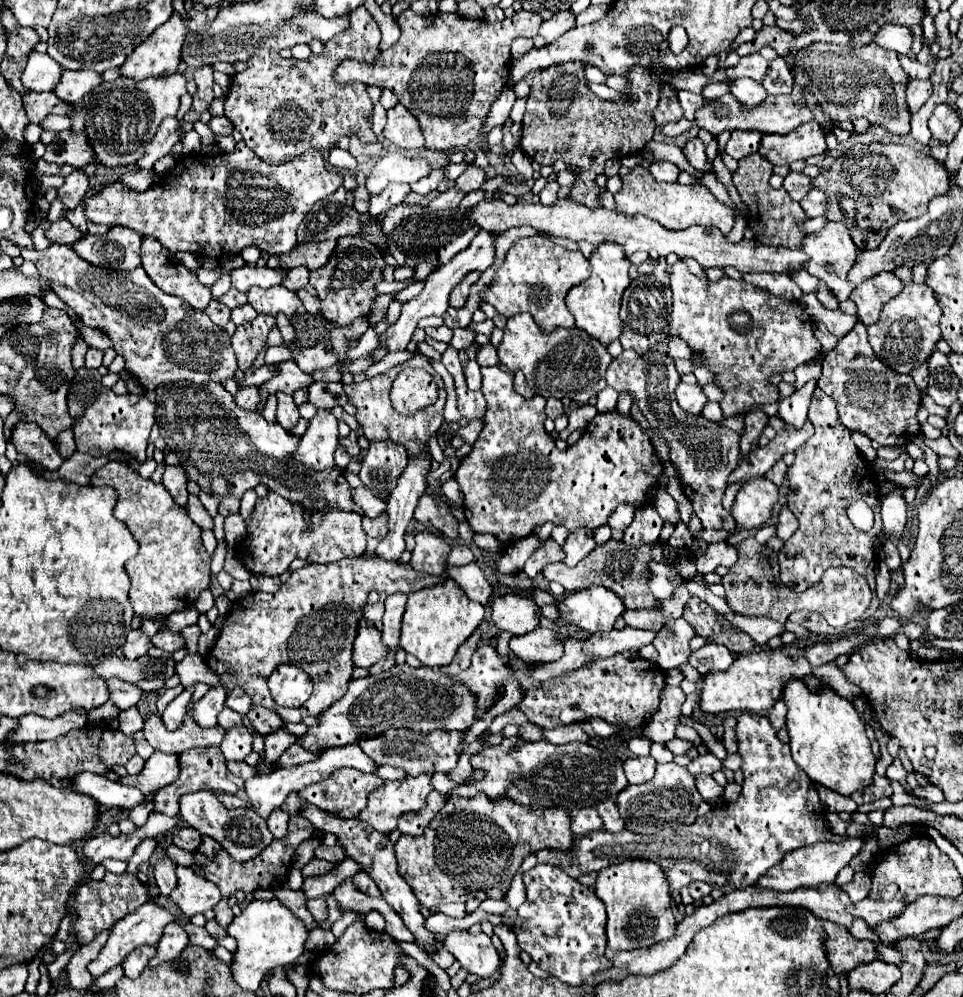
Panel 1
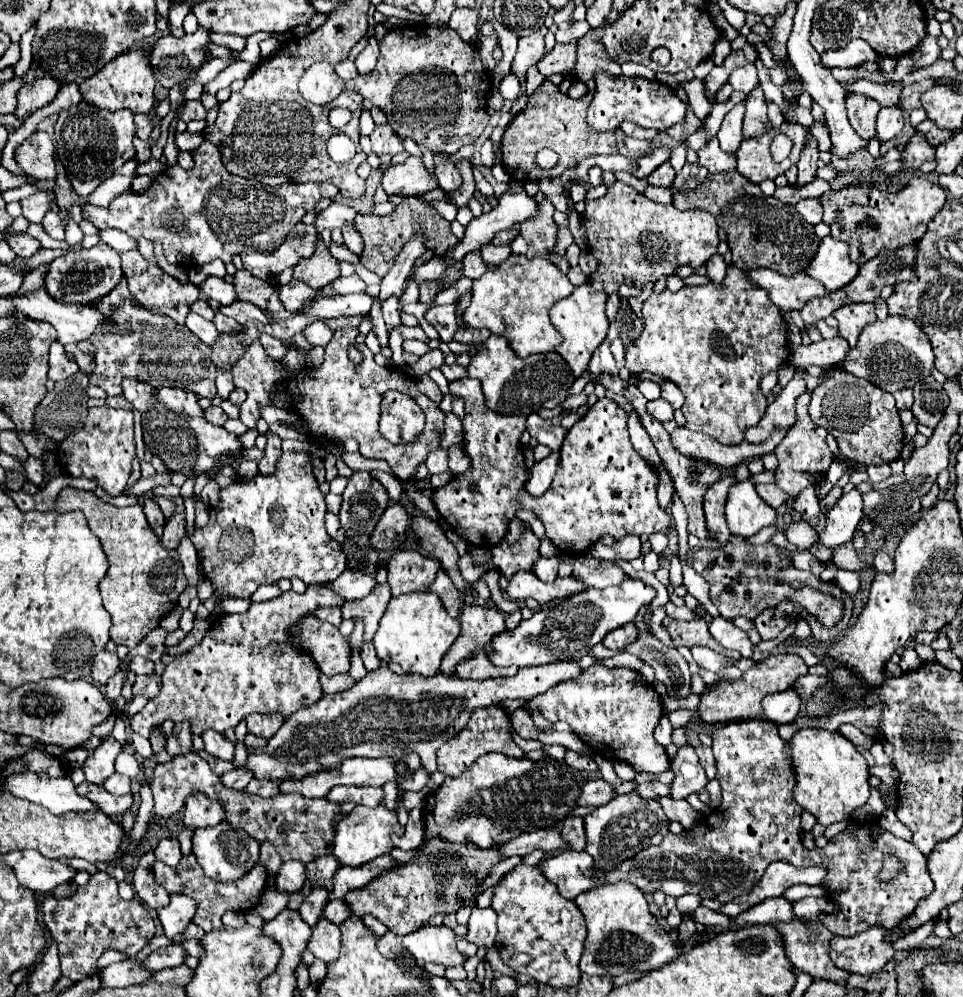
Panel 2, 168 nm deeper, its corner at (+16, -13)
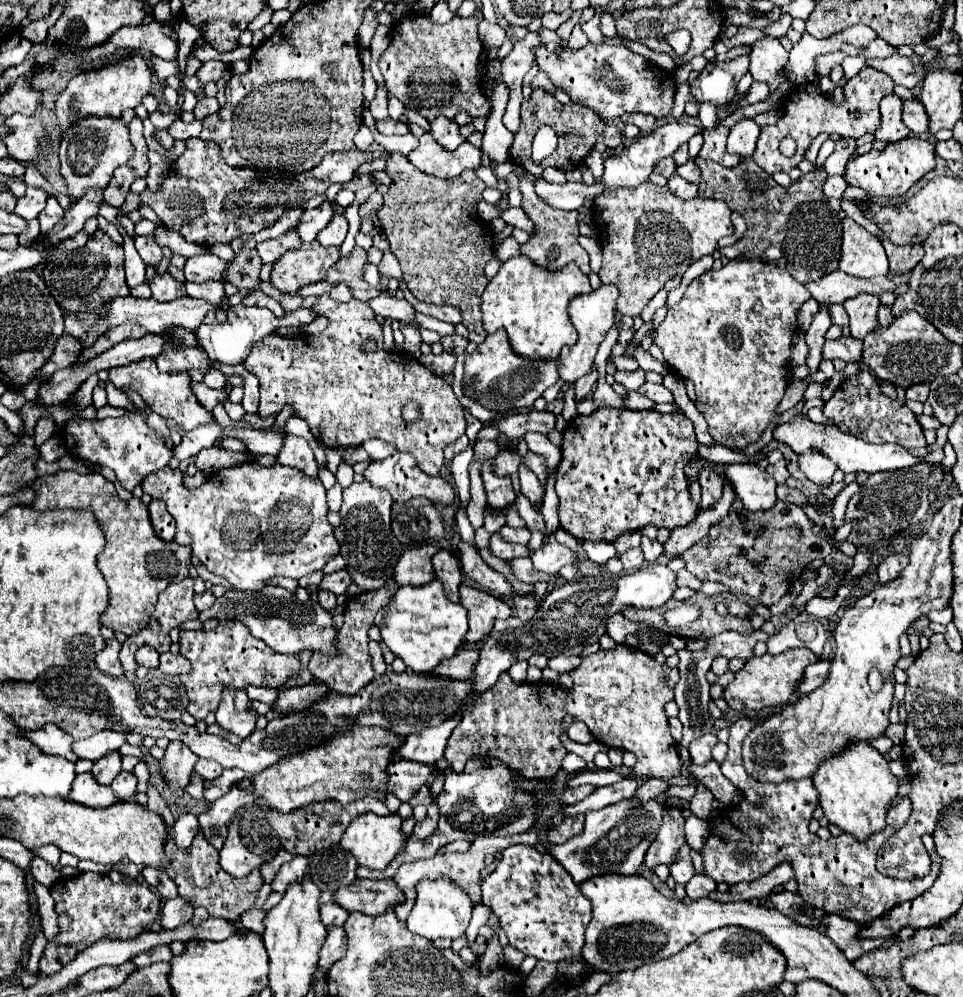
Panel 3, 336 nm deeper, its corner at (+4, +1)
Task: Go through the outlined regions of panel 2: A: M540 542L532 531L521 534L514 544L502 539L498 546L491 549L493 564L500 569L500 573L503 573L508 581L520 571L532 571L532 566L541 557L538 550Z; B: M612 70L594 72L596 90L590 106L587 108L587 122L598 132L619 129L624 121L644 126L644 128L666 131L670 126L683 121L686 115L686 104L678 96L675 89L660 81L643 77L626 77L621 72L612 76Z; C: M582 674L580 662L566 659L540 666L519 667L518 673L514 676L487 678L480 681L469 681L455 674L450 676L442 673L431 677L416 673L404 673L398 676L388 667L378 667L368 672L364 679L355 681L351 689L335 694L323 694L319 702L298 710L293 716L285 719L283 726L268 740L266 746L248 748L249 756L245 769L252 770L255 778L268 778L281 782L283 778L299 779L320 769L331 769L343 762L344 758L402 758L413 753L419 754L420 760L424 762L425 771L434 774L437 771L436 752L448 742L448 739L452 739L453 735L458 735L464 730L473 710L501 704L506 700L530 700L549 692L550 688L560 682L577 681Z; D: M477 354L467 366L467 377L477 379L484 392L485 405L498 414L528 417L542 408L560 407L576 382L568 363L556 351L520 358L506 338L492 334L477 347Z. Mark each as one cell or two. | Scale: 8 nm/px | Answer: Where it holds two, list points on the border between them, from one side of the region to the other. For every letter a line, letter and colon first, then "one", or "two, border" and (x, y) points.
A: one
B: one
C: one
D: one

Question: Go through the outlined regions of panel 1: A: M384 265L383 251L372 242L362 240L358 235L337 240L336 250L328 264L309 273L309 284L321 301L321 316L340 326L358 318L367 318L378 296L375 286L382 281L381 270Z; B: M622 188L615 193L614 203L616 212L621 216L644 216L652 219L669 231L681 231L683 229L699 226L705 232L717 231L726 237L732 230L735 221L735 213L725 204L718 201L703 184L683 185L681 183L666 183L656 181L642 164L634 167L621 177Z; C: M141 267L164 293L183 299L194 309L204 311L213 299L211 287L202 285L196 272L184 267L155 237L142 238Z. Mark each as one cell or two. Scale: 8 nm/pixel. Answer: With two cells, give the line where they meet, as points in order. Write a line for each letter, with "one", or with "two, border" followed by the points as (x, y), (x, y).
A: one
B: one
C: one

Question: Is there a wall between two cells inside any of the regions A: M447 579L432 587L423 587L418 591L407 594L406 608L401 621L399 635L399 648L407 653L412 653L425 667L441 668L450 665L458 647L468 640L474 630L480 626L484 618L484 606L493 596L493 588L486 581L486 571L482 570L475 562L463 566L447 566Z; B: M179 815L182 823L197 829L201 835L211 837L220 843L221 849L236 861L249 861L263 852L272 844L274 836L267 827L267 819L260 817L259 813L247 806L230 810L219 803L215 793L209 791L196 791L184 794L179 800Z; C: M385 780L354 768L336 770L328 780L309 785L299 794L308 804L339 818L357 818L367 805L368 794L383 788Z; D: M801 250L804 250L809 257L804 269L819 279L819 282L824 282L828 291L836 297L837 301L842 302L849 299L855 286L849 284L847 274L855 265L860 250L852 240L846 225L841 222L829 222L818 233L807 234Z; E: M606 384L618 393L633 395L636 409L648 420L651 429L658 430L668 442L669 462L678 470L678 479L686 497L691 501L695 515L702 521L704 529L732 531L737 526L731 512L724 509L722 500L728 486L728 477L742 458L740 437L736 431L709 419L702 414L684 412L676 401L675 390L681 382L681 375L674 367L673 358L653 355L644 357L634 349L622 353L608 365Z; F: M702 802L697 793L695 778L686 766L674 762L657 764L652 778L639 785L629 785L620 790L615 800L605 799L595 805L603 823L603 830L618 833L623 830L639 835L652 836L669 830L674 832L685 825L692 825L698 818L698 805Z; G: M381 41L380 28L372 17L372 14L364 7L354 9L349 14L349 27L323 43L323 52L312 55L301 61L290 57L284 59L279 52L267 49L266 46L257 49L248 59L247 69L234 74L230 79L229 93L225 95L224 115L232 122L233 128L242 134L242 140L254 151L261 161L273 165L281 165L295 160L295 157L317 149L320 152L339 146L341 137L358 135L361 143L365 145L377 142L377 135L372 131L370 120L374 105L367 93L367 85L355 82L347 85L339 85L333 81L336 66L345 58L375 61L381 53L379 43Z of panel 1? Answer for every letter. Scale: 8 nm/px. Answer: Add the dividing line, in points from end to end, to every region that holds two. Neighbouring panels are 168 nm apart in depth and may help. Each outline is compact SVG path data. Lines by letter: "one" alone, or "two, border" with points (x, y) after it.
A: two, border (447, 578), (450, 577), (469, 599), (477, 601), (483, 606)
B: one
C: one
D: one
E: one
F: two, border (615, 800), (616, 811), (624, 822), (624, 829)
G: one

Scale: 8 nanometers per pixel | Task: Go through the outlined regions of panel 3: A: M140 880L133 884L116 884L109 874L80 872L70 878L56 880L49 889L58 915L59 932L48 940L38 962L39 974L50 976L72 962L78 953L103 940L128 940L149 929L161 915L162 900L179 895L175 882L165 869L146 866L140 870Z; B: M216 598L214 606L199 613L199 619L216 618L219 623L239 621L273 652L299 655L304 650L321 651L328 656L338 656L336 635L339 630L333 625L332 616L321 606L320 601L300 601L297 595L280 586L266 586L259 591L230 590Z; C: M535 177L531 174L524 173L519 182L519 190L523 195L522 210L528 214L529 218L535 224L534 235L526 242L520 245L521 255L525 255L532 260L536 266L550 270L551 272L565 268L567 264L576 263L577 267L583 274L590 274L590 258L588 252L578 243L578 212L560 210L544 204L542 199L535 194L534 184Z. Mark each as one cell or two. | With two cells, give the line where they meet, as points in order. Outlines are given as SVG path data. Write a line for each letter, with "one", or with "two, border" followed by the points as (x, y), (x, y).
A: two, border (140, 880), (144, 880), (161, 900)
B: one
C: one

